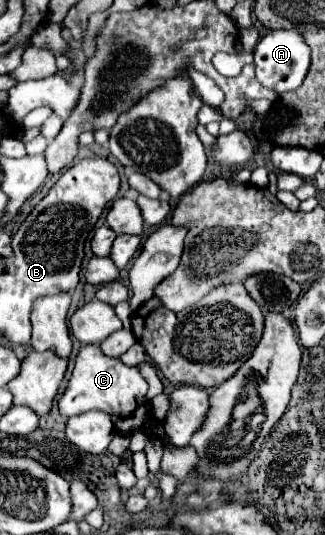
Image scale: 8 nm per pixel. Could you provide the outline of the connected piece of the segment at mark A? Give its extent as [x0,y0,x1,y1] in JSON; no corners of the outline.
[255,31,309,93]

